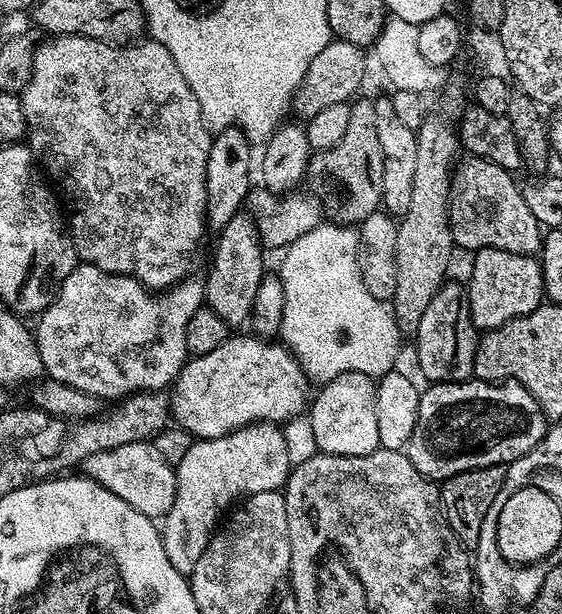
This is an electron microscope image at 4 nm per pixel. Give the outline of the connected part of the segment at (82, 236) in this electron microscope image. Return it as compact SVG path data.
M52 36L35 50L31 78L22 91L21 100L23 118L27 124L26 144L36 162L41 166L42 172L52 182L55 180L59 184L58 192L65 206L65 221L69 226L71 241L75 244L76 258L84 265L101 267L101 271L106 273L116 273L137 279L152 291L166 291L171 286L178 285L194 270L191 268L195 265L195 256L199 253L203 233L208 232L205 183L212 134L203 121L201 107L197 107L197 95L189 91L189 83L185 83L185 75L181 75L177 63L173 63L173 55L169 55L169 51L161 43L150 39L143 40L138 43L112 43L98 41L92 37Z

